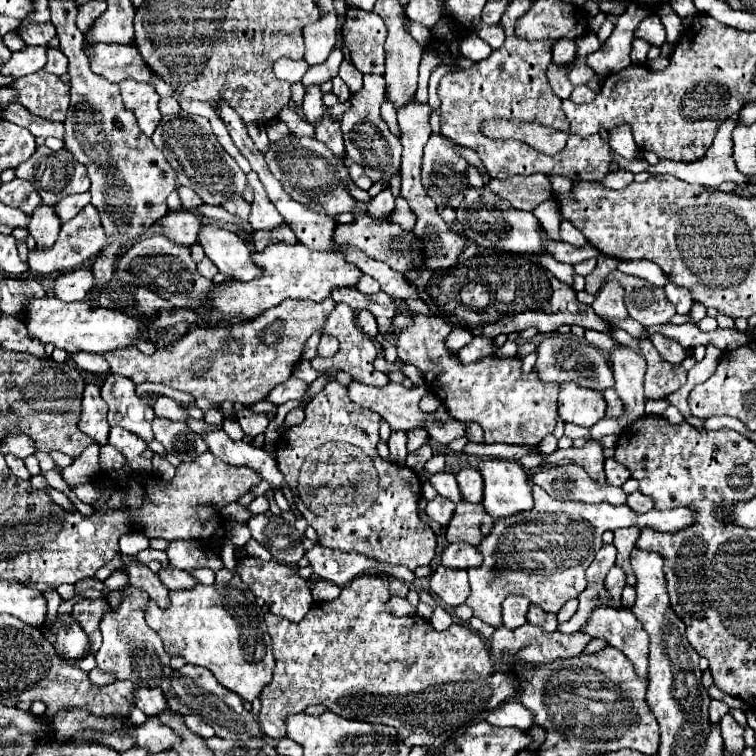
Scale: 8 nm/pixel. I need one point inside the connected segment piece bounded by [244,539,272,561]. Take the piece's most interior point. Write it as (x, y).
(253, 548)

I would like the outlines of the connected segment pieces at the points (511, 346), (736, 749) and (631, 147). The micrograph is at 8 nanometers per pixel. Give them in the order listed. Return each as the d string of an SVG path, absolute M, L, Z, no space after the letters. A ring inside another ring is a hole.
M506 341L500 349L496 349L494 357L496 357L496 359L510 359L510 357L516 355L516 351L518 351L518 345L516 345L514 341Z
M728 713L720 721L720 729L722 729L726 749L730 753L740 753L744 749L744 729L742 729L742 725Z
M622 125L622 127L614 129L614 131L610 131L610 147L618 155L622 155L624 159L628 159L628 161L636 159L638 147L636 147L636 143L632 139L632 131L630 131L628 125Z

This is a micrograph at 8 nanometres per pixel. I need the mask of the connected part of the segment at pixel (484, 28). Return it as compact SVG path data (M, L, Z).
M480 23L478 27L476 27L476 33L478 33L478 37L480 39L484 39L490 47L500 47L502 45L502 41L504 41L504 29L502 29L502 25L487 25L485 23Z

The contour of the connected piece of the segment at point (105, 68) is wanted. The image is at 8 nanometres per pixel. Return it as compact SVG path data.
M96 43L90 49L88 57L90 57L92 71L106 77L110 83L134 79L134 81L144 81L144 83L154 85L160 97L174 95L174 89L150 71L150 67L144 63L136 45Z

